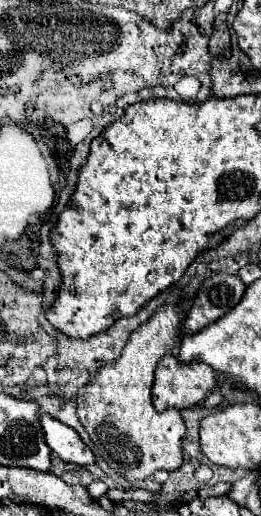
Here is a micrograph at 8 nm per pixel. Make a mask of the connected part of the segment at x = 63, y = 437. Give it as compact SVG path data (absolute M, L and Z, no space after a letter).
M42 414L42 428L48 446L64 460L78 466L90 466L96 462L94 452L82 442L78 432L50 414Z

